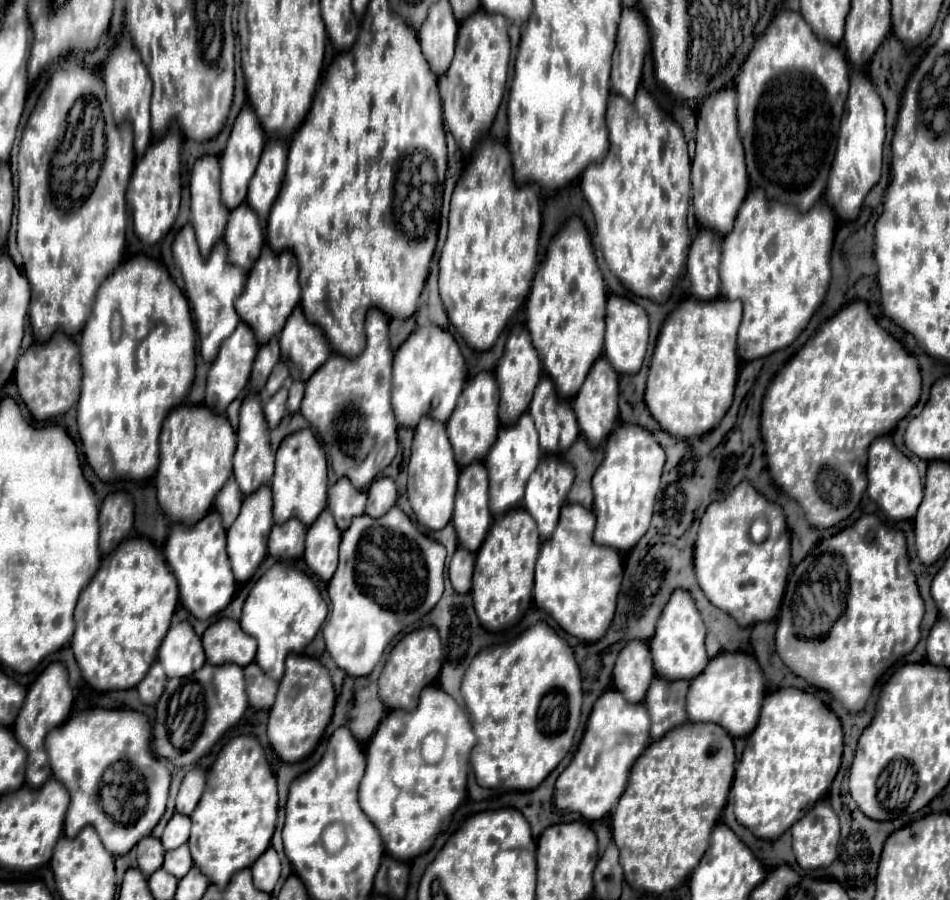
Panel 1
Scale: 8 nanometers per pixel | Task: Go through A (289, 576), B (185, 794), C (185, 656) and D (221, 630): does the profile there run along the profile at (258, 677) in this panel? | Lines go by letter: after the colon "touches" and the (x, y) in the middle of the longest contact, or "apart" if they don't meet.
A: touches (265, 672)
B: apart
C: apart
D: touches (248, 663)

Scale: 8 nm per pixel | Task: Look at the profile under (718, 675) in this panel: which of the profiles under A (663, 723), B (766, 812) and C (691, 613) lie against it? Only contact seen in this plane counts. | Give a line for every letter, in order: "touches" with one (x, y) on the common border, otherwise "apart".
A: touches (684, 702)
B: touches (758, 716)
C: touches (701, 671)

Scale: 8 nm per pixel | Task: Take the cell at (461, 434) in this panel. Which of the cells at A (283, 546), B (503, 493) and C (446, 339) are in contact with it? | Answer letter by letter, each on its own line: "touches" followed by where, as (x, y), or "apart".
A: apart
B: touches (492, 444)
C: touches (457, 399)

